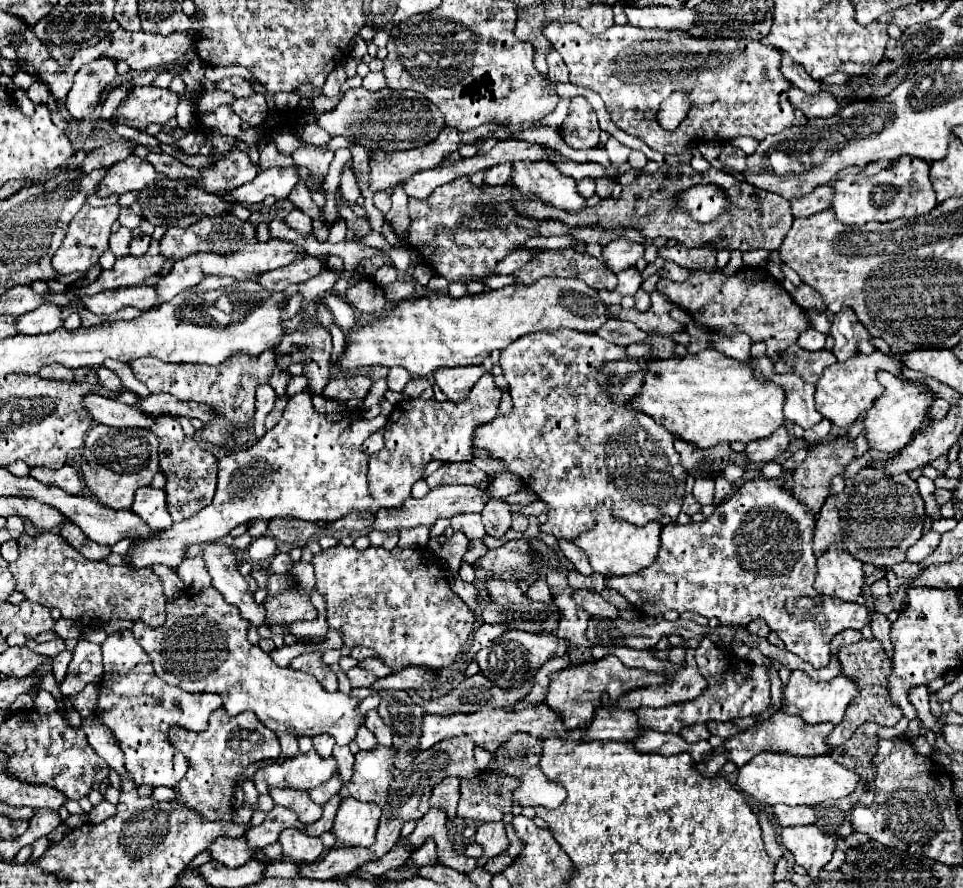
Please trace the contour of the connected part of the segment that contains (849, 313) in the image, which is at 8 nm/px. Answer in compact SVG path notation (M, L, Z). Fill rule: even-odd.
M843 307L835 315L831 325L831 335L835 339L833 355L837 357L837 361L847 361L851 355L855 355L859 339L871 339L869 331L859 323L851 307Z

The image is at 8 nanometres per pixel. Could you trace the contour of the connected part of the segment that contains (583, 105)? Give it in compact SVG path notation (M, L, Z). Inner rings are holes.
M573 97L569 105L569 115L563 123L565 143L573 149L589 149L599 143L599 133L601 129L597 125L597 115L587 97Z

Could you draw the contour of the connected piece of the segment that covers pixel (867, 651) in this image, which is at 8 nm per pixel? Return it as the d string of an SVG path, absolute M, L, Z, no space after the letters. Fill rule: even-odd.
M863 639L855 645L841 647L837 651L837 659L841 663L841 673L847 675L849 679L853 679L857 683L857 687L861 689L861 693L859 693L857 699L853 699L849 703L843 721L839 725L835 725L835 729L827 737L827 745L831 749L843 745L861 723L873 721L877 725L895 725L903 717L903 711L899 711L899 707L895 707L895 703L891 703L891 695L889 695L889 687L887 687L887 683L889 683L887 677L891 673L891 663L887 661L887 657L883 653L883 647L877 639L869 639L869 641Z

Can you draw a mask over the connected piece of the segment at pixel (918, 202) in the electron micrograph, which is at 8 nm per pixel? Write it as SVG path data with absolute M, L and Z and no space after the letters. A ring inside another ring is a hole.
M909 155L899 157L891 167L879 171L873 177L867 175L847 175L835 181L835 199L833 211L837 219L851 227L863 227L871 221L895 221L901 217L919 217L929 213L935 205L935 191L929 177L931 163L925 159L915 159Z

